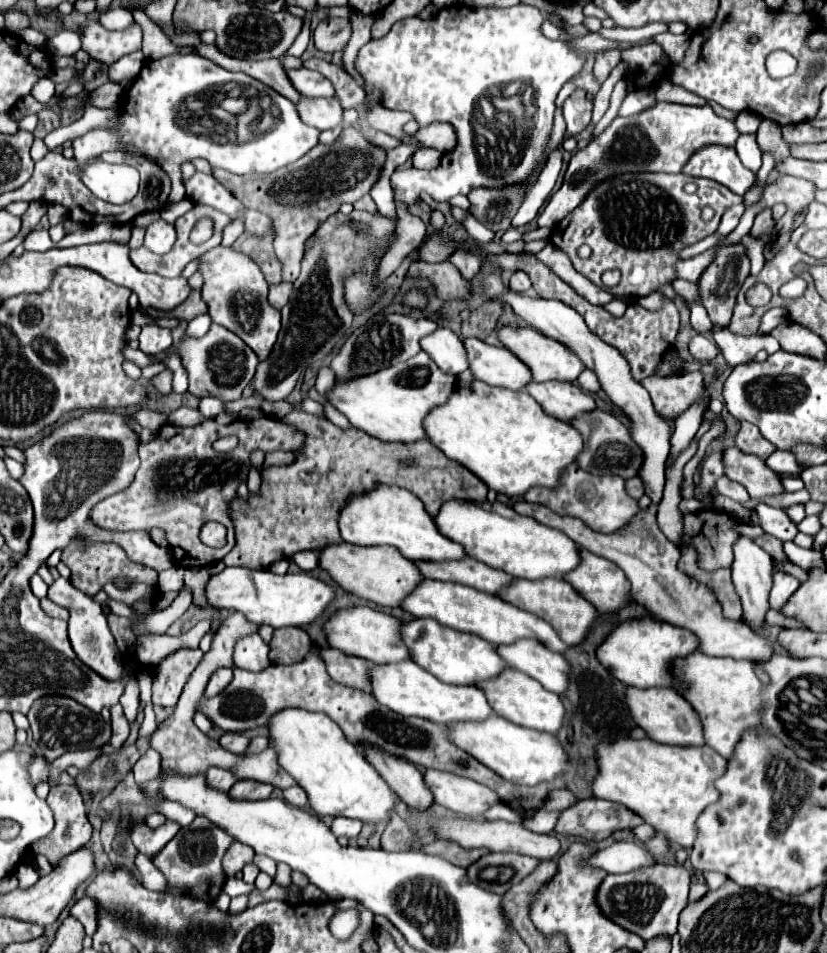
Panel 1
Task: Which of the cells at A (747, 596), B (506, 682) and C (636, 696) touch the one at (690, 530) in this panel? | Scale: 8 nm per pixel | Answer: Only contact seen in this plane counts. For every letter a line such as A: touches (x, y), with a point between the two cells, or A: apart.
A: touches (733, 551)
B: apart
C: apart

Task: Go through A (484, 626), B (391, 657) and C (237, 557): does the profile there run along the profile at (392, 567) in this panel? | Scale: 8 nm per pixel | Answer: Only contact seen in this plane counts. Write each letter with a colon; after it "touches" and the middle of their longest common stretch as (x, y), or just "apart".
A: touches (411, 593)
B: touches (372, 605)
C: touches (331, 544)

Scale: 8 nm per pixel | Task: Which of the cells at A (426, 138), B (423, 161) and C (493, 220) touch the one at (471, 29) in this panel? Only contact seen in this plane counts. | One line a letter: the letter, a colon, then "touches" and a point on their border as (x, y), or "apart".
A: touches (453, 128)
B: touches (438, 164)
C: touches (495, 188)

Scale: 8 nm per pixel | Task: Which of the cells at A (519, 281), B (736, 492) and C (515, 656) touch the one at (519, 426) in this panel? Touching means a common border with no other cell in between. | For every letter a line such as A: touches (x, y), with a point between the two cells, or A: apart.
A: apart
B: apart
C: apart

